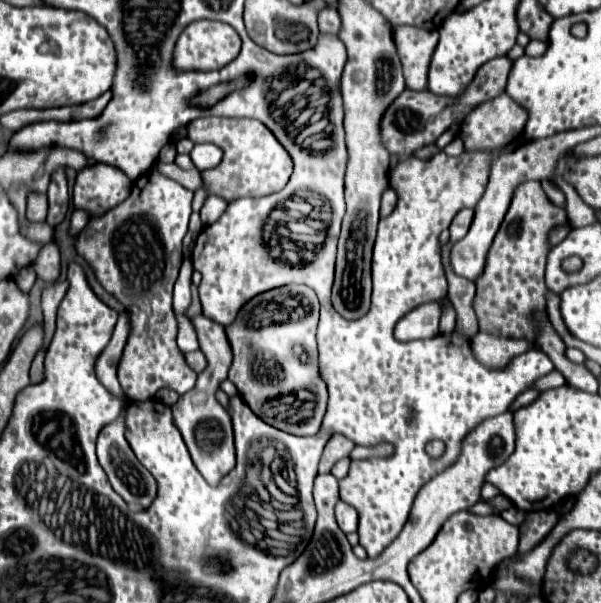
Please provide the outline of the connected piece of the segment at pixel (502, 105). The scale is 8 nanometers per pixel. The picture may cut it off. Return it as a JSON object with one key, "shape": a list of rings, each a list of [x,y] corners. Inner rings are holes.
{"shape":[[[506,94],[480,104],[460,124],[460,138],[468,150],[502,148],[524,130],[526,110]]]}

